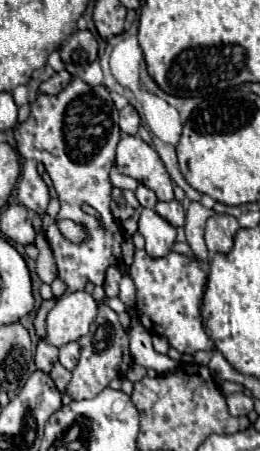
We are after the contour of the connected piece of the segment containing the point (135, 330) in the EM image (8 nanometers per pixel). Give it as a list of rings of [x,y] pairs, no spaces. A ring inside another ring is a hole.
[[[137,319],[131,321],[129,341],[131,341],[131,355],[133,355],[133,362],[135,364],[143,365],[145,369],[157,371],[157,375],[171,373],[177,367],[177,361],[173,361],[171,357],[161,355],[161,353],[157,353],[153,349],[151,333]]]

